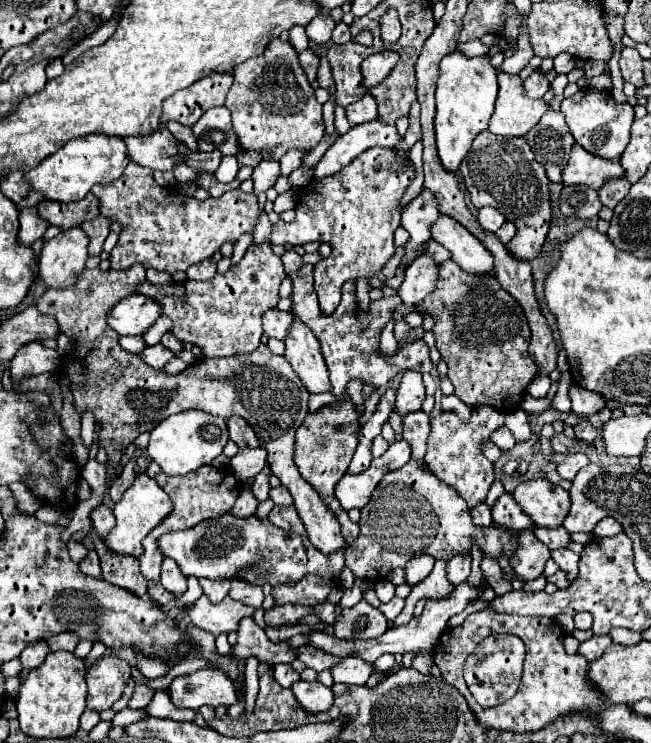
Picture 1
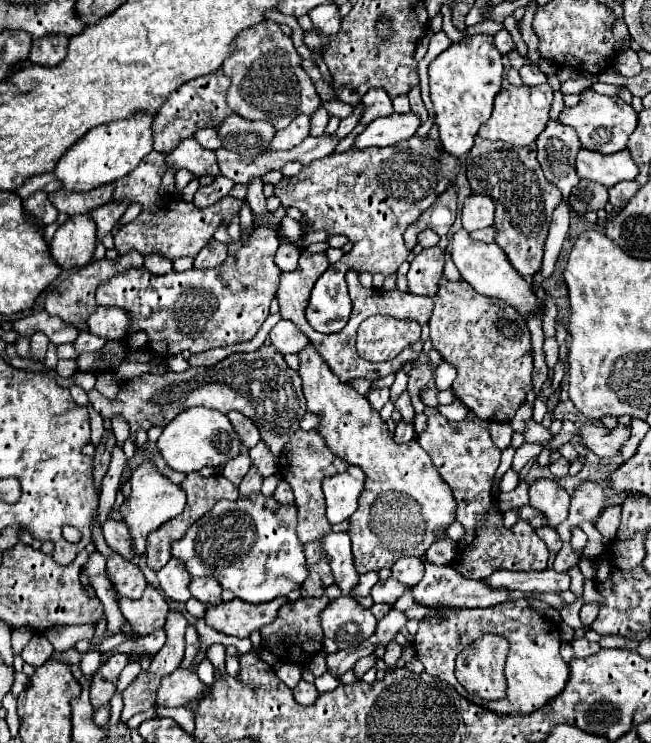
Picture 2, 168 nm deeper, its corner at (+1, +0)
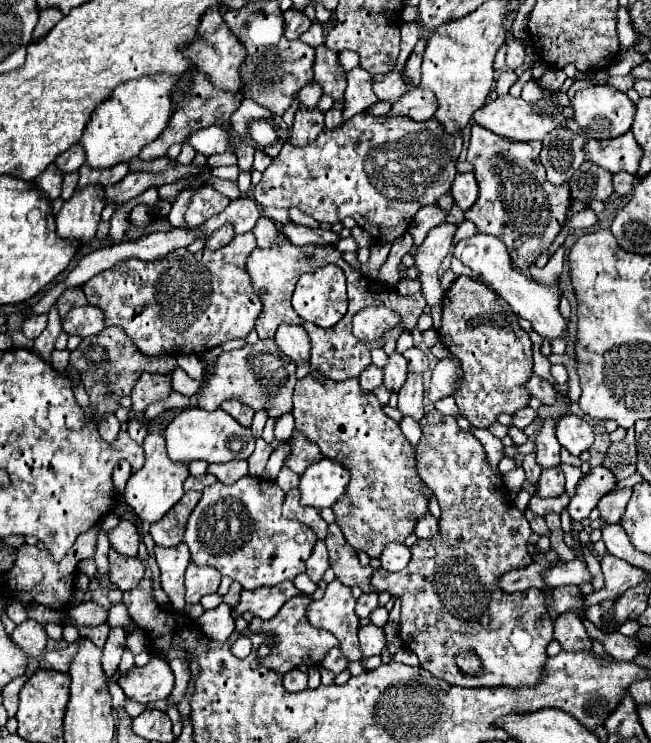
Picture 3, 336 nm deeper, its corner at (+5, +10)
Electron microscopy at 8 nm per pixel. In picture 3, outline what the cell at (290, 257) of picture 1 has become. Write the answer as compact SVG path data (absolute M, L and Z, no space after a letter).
M261 217L261 219L257 221L253 233L255 233L257 245L259 245L261 249L273 247L273 245L277 243L277 239L279 239L279 229L277 229L275 223L273 223L271 219L267 219L267 217Z

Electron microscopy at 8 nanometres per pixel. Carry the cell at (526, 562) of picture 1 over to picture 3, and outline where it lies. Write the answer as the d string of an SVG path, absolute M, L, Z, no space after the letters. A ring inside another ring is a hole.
M437 409L423 415L421 429L423 437L417 445L417 471L439 501L439 535L431 541L417 541L417 545L411 547L411 561L403 571L390 573L383 568L373 569L371 584L375 592L388 591L401 599L399 637L403 645L419 657L421 667L435 677L459 687L533 687L543 677L547 663L545 649L553 639L553 623L545 607L545 597L537 589L511 595L495 589L495 581L501 573L533 563L533 557L527 551L531 537L529 521L523 511L509 503L501 479L489 469L485 449L473 433L461 431L453 417L441 415ZM461 649L479 653L483 661L481 677L471 679L457 669L455 655Z

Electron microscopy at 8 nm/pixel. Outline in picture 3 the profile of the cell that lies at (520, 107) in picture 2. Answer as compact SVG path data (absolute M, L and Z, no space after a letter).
M501 95L493 101L487 101L485 107L477 109L473 115L475 123L513 141L533 141L533 139L543 139L551 129L565 125L565 117L561 113L557 113L557 103L547 103L547 101L539 101L539 103L525 103L521 97L513 97L513 95Z

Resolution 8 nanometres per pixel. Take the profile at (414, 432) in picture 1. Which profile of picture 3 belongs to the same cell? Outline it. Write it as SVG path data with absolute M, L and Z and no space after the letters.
M393 353L389 357L389 363L385 365L383 369L383 385L393 391L393 393L399 393L399 389L403 387L405 379L407 379L407 361L403 355L399 353Z

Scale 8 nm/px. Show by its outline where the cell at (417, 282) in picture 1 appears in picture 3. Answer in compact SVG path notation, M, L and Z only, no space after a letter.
M451 223L433 227L415 253L415 269L419 273L417 279L421 281L421 293L431 307L441 305L443 299L443 289L439 285L439 267L453 247L455 229L457 227Z

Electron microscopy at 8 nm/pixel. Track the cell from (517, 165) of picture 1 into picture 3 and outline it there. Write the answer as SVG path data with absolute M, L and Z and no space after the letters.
M481 125L471 127L467 161L475 167L473 173L479 185L479 201L465 213L465 219L477 219L475 225L481 229L479 233L499 237L507 245L513 265L523 271L549 249L571 203L567 185L555 187L547 181L545 169L539 161L539 151L541 141L507 141Z

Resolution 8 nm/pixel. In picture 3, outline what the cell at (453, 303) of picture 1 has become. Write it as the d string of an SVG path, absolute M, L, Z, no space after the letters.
M461 275L455 279L451 289L443 297L443 319L441 327L437 329L439 339L443 345L451 351L451 355L461 359L463 367L463 385L455 393L457 407L471 425L485 429L487 425L497 421L499 413L515 413L523 407L527 407L529 401L529 391L525 389L525 381L531 375L533 369L533 349L531 349L531 339L529 335L521 329L519 317L513 315L513 309L487 285L481 281L475 281L467 275Z

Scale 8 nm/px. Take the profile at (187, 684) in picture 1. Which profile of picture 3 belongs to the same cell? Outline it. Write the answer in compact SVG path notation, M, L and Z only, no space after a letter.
M151 657L145 667L133 667L125 679L119 679L119 685L127 697L147 705L169 697L175 677L165 659Z

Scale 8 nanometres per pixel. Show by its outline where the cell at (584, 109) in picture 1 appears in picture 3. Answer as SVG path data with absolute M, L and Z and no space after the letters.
M591 85L575 93L571 99L571 109L573 109L573 119L579 123L579 127L585 131L589 139L615 139L623 133L629 131L635 115L635 105L631 99L607 85Z

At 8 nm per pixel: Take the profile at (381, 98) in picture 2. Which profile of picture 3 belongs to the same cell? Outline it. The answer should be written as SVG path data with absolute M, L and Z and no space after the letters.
M391 71L387 75L375 75L373 77L373 91L379 97L379 101L395 103L409 89L405 85L405 75L399 75L399 73Z

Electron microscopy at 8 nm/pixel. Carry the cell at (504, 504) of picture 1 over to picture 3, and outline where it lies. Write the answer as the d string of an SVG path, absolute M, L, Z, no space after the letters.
M537 495L531 497L529 501L529 509L537 515L547 515L547 513L561 513L563 507L569 505L569 497L567 495L561 495L561 497L555 497L555 499L541 499Z

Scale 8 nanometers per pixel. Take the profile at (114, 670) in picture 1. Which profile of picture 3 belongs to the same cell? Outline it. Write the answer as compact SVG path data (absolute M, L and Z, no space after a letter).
M111 629L107 643L103 647L103 671L107 673L107 677L115 675L123 651L125 651L125 631L123 629Z

